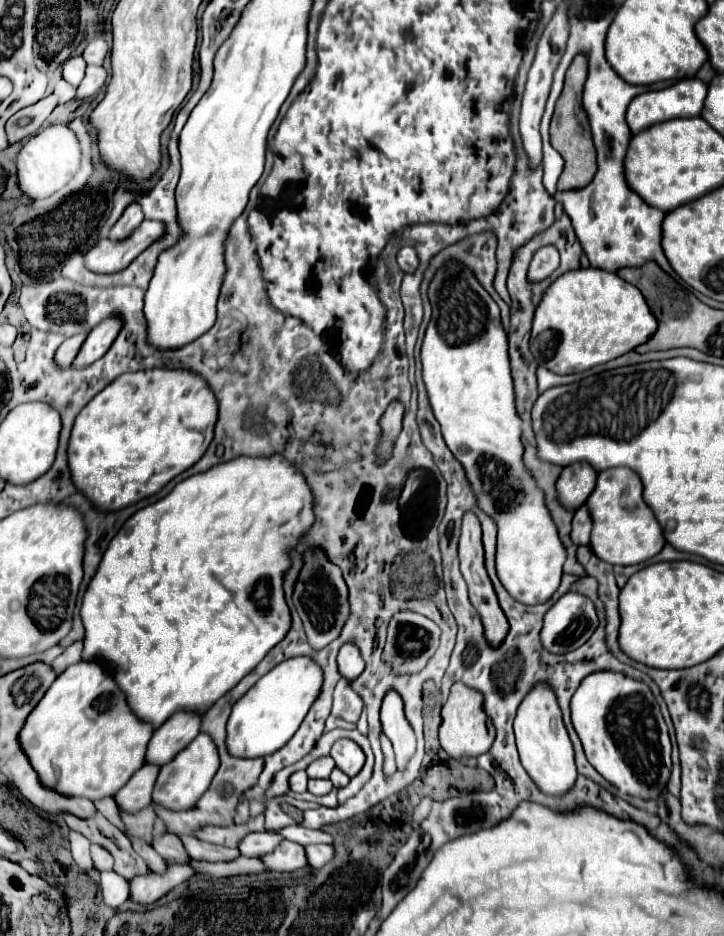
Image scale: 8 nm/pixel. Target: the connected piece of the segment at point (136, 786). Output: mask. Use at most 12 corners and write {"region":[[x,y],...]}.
{"region":[[144,762],[114,796],[126,812],[152,802],[160,766]]}

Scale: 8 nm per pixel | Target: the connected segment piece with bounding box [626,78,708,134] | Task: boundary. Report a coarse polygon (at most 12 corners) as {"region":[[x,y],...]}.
{"region":[[684,78],[628,104],[632,134],[700,116],[708,86]]}

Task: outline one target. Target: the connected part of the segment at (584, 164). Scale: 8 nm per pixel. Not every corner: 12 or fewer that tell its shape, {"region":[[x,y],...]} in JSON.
{"region":[[576,56],[550,122],[564,158],[558,192],[584,188],[596,150],[582,110],[586,56]]}

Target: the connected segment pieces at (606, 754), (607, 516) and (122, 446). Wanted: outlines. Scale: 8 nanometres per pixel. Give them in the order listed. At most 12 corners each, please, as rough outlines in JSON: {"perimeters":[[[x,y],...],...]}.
{"perimeters":[[[594,672],[572,696],[588,762],[658,798],[672,770],[644,682]],[[630,468],[600,472],[590,546],[632,566],[666,540]],[[196,372],[118,376],[76,418],[72,482],[122,510],[194,466]]]}

